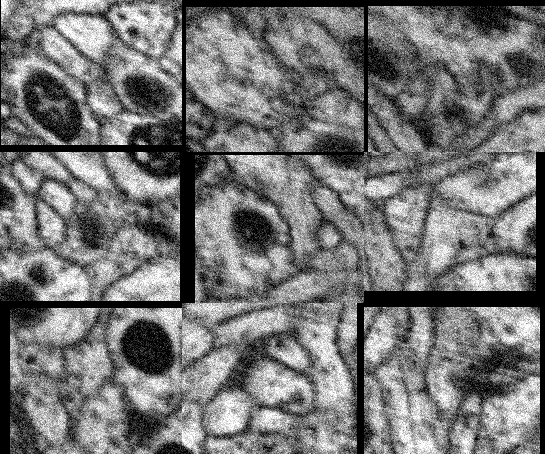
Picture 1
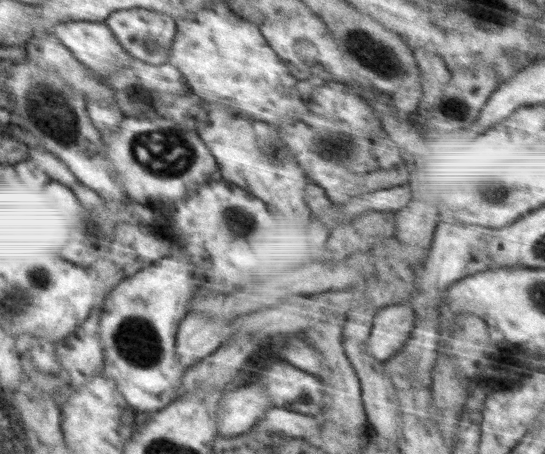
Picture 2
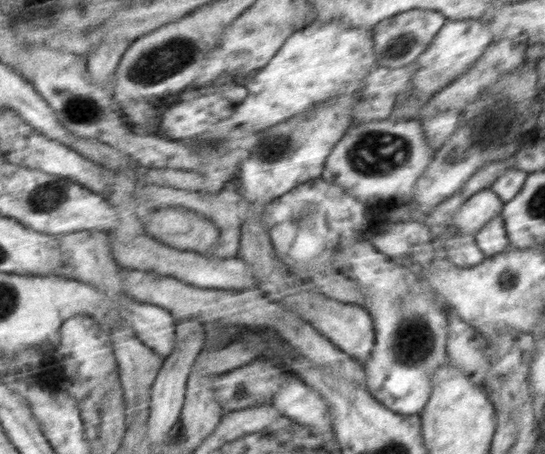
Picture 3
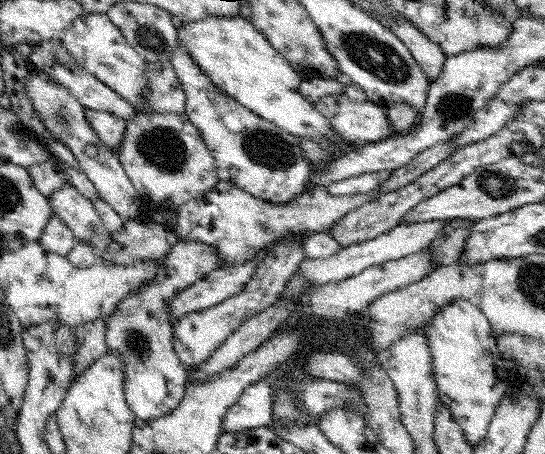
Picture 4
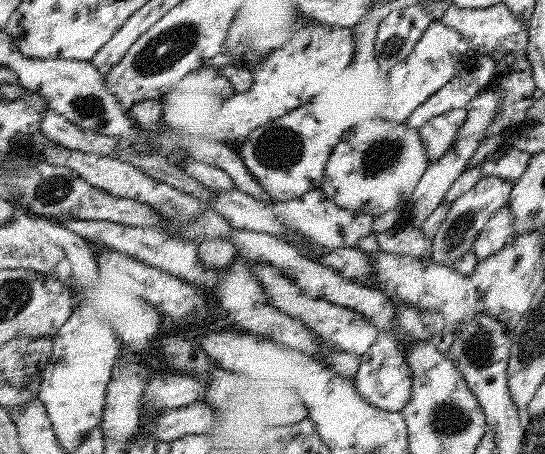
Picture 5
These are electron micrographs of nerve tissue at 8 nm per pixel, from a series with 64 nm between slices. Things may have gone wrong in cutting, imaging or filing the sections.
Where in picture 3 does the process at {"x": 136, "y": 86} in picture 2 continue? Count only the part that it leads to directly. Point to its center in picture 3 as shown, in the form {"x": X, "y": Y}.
{"x": 384, "y": 96}

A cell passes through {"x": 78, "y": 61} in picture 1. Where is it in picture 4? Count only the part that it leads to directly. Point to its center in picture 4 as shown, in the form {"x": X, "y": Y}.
{"x": 50, "y": 58}

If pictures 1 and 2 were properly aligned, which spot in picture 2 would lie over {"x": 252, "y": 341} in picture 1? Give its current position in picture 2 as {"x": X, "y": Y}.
{"x": 259, "y": 341}

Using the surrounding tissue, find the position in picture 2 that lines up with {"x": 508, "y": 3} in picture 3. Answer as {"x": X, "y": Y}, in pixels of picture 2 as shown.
{"x": 45, "y": 6}

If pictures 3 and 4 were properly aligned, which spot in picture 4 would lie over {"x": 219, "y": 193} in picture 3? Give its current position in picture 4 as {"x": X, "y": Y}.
{"x": 330, "y": 196}

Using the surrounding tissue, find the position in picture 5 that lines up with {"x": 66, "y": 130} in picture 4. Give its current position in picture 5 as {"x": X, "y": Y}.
{"x": 486, "y": 123}

